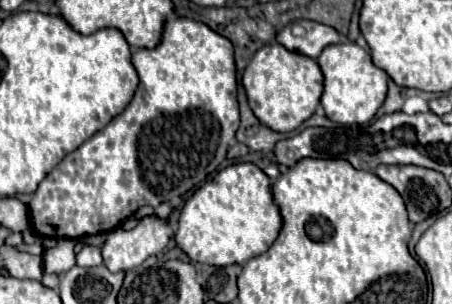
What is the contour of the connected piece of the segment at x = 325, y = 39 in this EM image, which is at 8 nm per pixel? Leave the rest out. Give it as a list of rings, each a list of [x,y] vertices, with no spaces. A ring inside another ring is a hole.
[[[299,21],[307,33],[303,37],[295,37],[291,33],[291,27],[287,25],[283,31],[279,31],[277,35],[277,41],[291,49],[291,51],[297,51],[297,53],[303,53],[303,55],[309,55],[309,57],[319,57],[319,53],[327,47],[327,45],[335,45],[335,43],[341,43],[341,37],[339,33],[329,27],[329,25],[323,25],[323,23],[315,23],[315,21]]]

